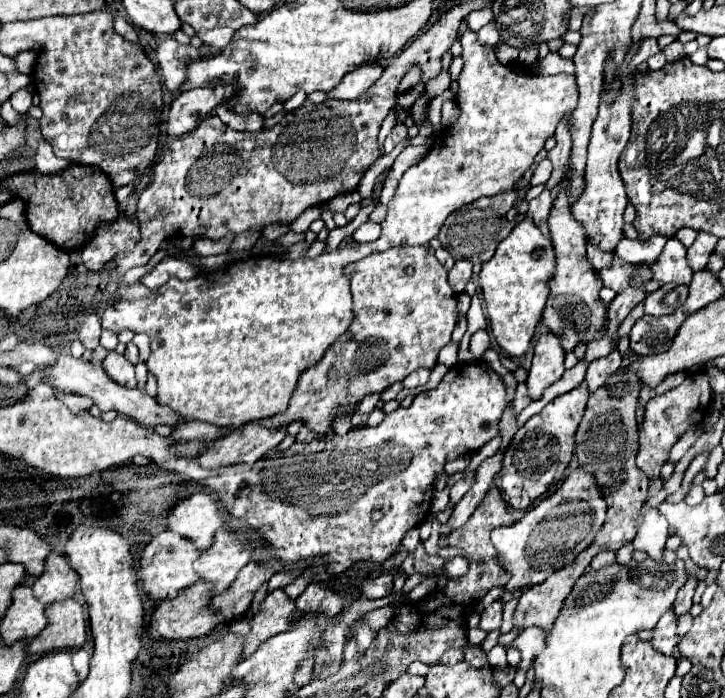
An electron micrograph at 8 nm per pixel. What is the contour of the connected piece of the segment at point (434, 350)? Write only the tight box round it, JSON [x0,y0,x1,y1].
[263,247,459,433]

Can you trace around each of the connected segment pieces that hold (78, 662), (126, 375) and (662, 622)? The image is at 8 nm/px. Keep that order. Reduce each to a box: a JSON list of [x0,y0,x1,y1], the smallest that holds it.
[[73,649,89,675],[103,351,137,389],[651,613,679,655]]

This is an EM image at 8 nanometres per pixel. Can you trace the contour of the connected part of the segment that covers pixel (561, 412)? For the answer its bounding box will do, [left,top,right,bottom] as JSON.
[495,381,591,509]

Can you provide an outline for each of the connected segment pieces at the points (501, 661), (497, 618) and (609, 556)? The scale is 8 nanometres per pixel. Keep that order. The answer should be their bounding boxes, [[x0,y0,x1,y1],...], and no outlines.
[[487,645,507,669],[479,601,503,631],[591,551,615,569]]

